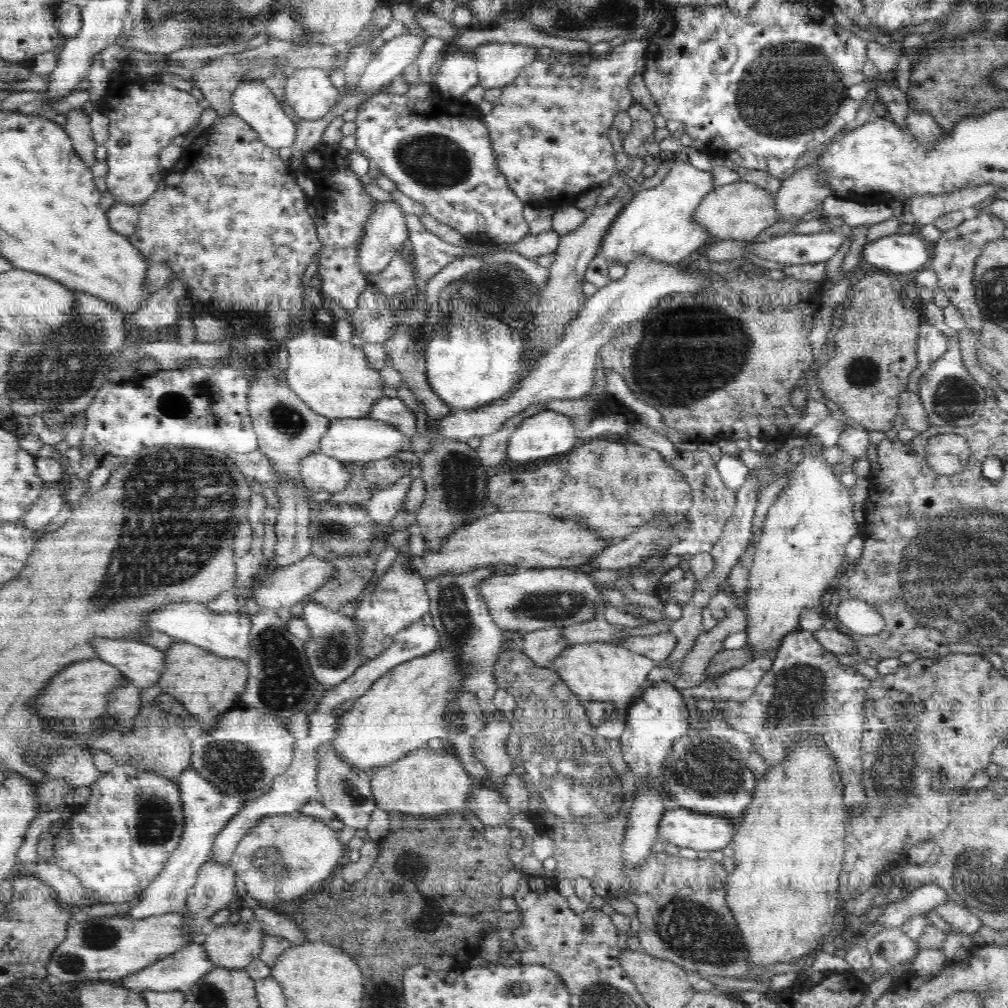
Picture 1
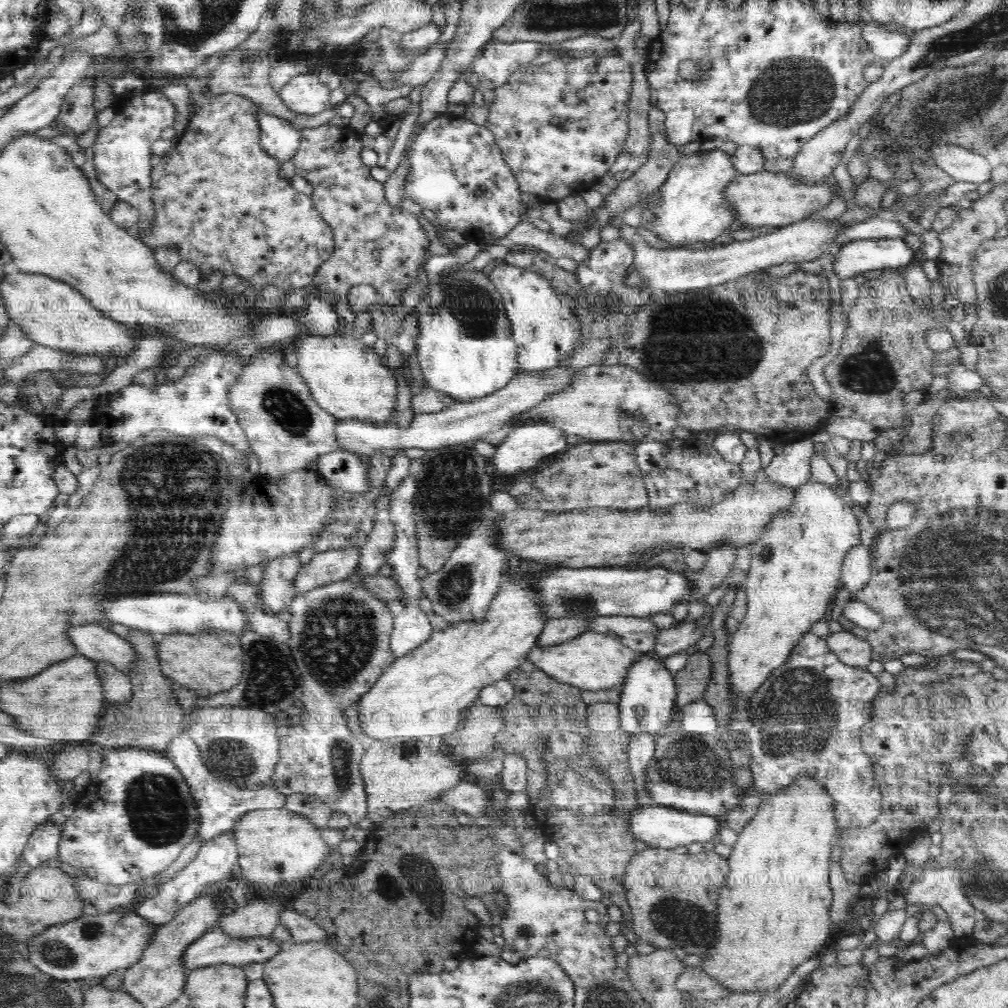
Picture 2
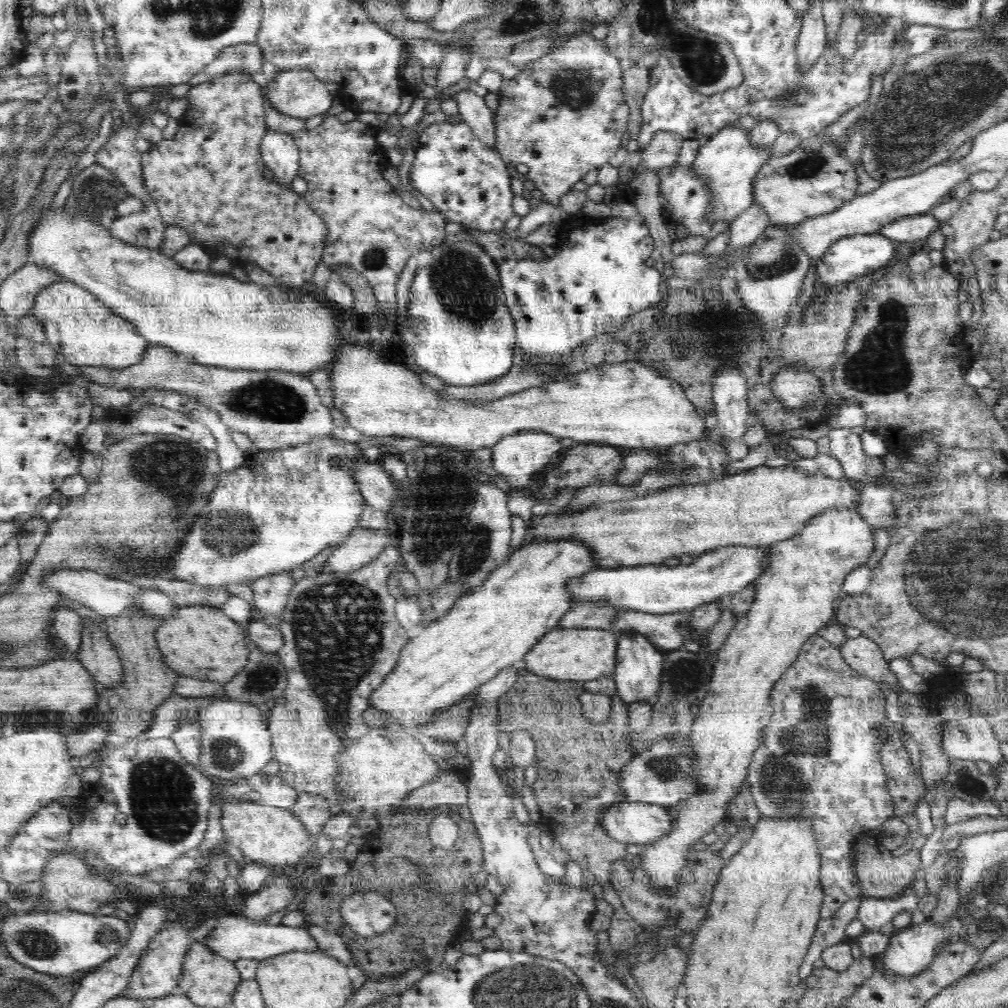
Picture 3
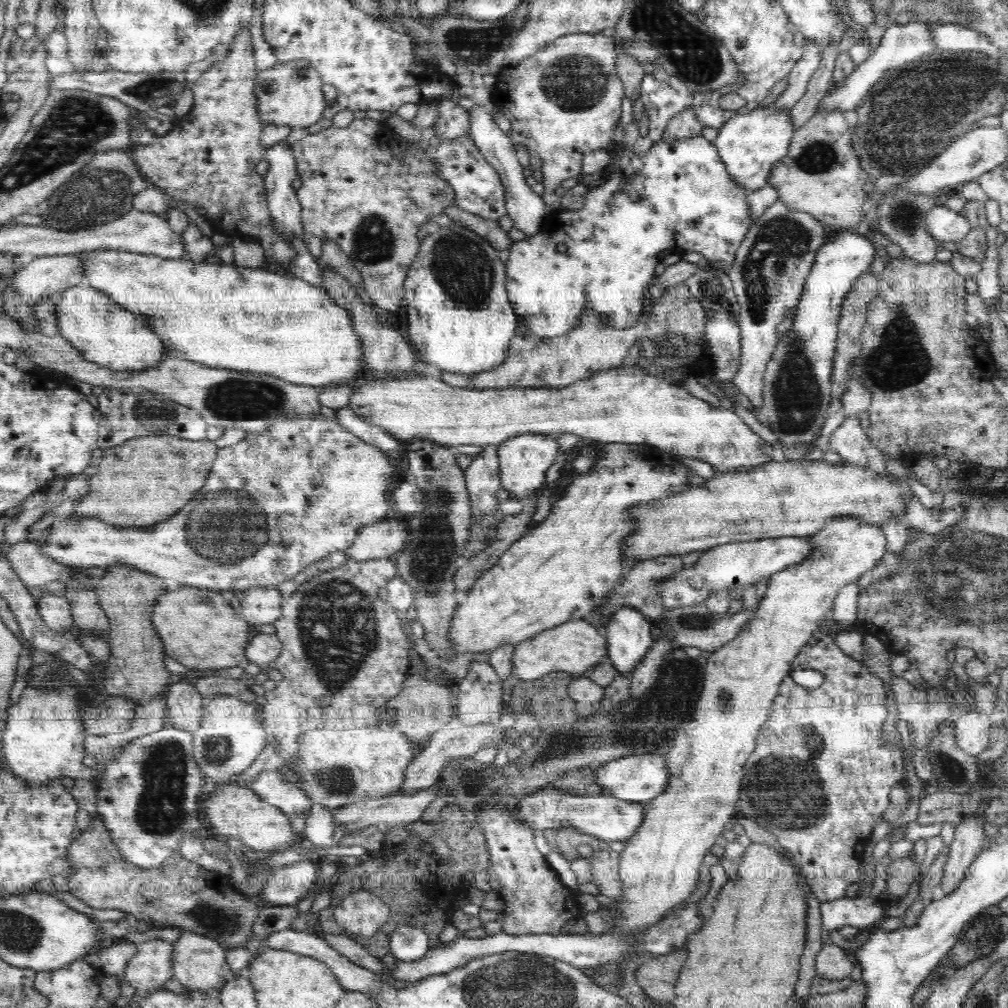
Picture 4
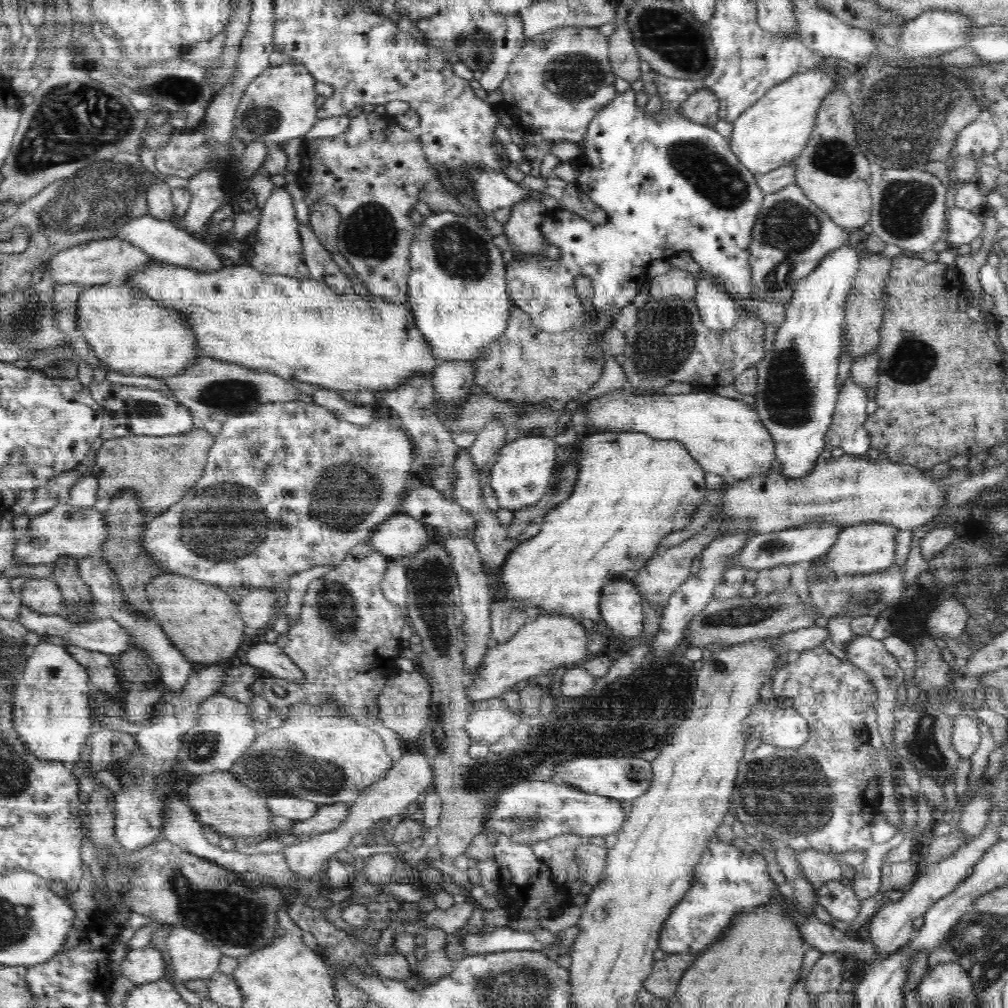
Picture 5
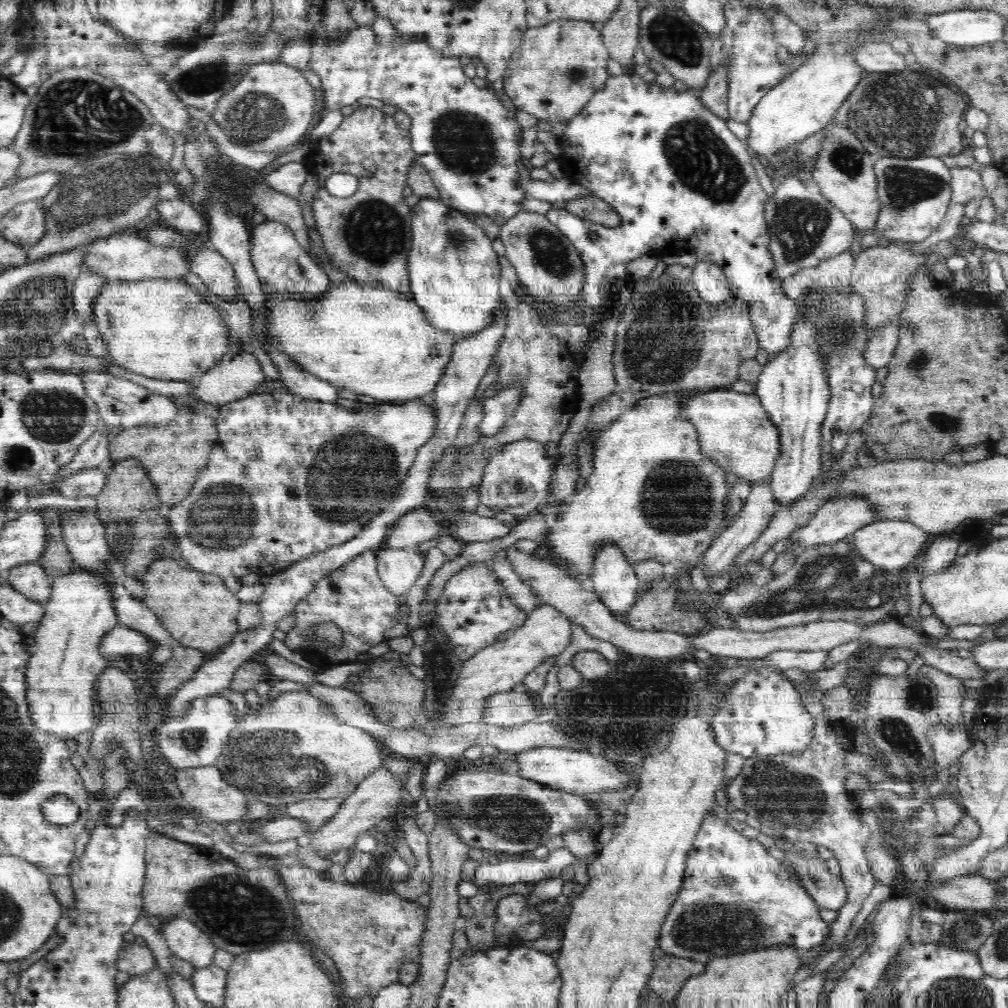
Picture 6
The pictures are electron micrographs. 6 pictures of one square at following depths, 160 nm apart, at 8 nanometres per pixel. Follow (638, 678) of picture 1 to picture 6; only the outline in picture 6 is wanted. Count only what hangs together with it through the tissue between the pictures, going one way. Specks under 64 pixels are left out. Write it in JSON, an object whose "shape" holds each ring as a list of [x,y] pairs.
{"shape":[[[543,604],[535,609],[522,627],[509,632],[503,641],[496,641],[470,660],[463,662],[457,683],[454,684],[450,696],[447,697],[446,708],[443,709],[441,724],[458,726],[470,721],[479,721],[481,706],[494,694],[508,692],[520,684],[541,663],[556,659],[573,641],[571,622],[556,607]]]}

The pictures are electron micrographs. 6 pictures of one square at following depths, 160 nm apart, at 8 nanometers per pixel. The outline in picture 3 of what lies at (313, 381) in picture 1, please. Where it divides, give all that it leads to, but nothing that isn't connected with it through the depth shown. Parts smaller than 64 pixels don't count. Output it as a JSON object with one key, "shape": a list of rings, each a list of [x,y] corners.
{"shape":[[[344,342],[328,370],[334,408],[344,412],[349,426],[359,430],[364,437],[406,435],[431,444],[450,445],[465,452],[492,448],[501,438],[518,431],[542,431],[559,439],[571,438],[575,443],[599,443],[631,449],[673,447],[674,444],[702,438],[712,441],[703,435],[703,431],[710,431],[704,427],[705,419],[699,416],[677,382],[638,360],[591,366],[560,381],[549,381],[548,385],[490,400],[486,404],[444,400],[440,397],[440,390],[435,391],[422,385],[418,369],[412,372],[406,366],[382,362],[378,352],[366,348],[366,343]]]}

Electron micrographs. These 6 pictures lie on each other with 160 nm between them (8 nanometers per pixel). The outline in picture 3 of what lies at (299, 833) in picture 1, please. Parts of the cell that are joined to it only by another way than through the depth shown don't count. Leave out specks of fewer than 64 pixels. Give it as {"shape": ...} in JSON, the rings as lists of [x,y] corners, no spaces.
{"shape":[[[226,802],[221,807],[225,845],[230,849],[238,848],[238,855],[246,856],[245,861],[283,869],[298,864],[308,852],[315,850],[315,840],[289,808],[264,806],[257,802]]]}

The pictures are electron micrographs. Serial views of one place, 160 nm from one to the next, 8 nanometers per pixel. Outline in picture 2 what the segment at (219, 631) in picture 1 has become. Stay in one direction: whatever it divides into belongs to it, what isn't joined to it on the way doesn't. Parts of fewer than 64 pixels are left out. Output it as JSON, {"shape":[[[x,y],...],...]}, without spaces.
{"shape":[[[166,593],[150,596],[122,596],[116,602],[102,600],[104,612],[110,624],[121,624],[131,630],[144,631],[152,636],[162,637],[173,633],[208,633],[228,632],[240,638],[247,626],[247,613],[240,605],[230,599],[222,598],[203,602],[196,595]]]}

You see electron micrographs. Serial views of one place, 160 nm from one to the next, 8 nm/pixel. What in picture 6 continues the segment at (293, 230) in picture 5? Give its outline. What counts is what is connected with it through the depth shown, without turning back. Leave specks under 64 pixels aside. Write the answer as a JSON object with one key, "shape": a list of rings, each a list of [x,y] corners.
{"shape":[[[265,220],[253,228],[250,257],[265,291],[274,295],[288,291],[304,301],[315,301],[323,297],[324,292],[334,284],[302,246],[298,245],[292,229],[282,222]]]}

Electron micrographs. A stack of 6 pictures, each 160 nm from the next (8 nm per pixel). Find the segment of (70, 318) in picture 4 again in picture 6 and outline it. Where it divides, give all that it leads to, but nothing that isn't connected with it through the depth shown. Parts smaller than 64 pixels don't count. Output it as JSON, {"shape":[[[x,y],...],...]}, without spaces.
{"shape":[[[148,278],[104,284],[93,302],[93,320],[95,330],[105,340],[113,364],[148,378],[194,381],[212,368],[224,356],[228,343],[233,342],[230,329],[224,325],[217,307],[210,303],[209,295],[200,295],[181,278]]]}

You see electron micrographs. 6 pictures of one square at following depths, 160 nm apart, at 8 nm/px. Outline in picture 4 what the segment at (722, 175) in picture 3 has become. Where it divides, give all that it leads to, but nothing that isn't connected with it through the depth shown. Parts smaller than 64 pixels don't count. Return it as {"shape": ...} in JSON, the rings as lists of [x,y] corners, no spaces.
{"shape":[[[771,104],[728,120],[719,128],[718,136],[712,141],[712,145],[718,149],[720,160],[726,164],[730,179],[746,193],[752,193],[767,186],[770,172],[776,163],[788,154],[794,134],[796,131],[792,125],[792,110],[776,109],[774,104]]]}

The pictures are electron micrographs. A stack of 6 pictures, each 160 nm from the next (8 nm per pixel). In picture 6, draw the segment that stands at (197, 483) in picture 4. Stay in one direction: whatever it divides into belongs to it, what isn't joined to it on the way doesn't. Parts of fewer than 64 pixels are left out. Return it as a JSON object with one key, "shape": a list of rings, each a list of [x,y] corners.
{"shape":[[[182,408],[176,420],[166,426],[139,426],[120,431],[109,444],[109,460],[105,468],[126,458],[137,458],[157,488],[160,504],[175,505],[188,496],[200,472],[206,469],[211,448],[217,440],[214,418],[199,413],[189,416]]]}

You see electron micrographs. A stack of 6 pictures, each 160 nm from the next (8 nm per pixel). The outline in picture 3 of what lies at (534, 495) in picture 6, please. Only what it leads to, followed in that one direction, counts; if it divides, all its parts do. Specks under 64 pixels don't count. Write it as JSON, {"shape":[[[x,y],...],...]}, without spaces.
{"shape":[[[518,431],[513,435],[501,438],[500,442],[492,447],[492,462],[496,472],[499,472],[507,480],[507,484],[512,489],[516,487],[522,489],[531,484],[536,472],[546,469],[546,465],[550,464],[550,461],[558,461],[564,456],[562,447],[560,439],[547,432]]]}

